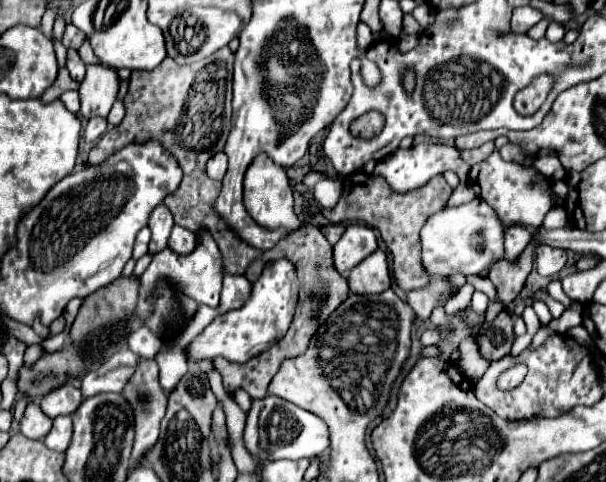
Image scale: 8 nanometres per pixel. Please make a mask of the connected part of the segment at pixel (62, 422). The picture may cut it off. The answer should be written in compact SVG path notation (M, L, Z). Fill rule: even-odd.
M59 415L57 419L53 419L53 427L51 427L49 435L45 435L43 443L53 451L65 451L71 443L71 435L73 435L71 417L69 415Z

